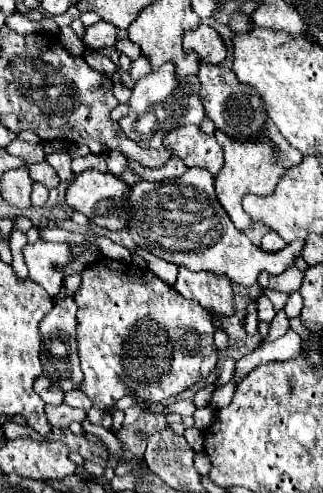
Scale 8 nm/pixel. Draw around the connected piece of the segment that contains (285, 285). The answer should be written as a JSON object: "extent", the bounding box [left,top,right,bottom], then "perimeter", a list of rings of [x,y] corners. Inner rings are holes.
{"extent":[259,268,303,294],"perimeter":[[[289,268],[281,276],[271,276],[267,272],[259,274],[259,294],[263,290],[277,290],[277,292],[295,292],[303,282],[303,272],[299,268]]]}

